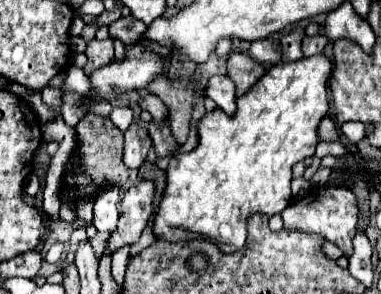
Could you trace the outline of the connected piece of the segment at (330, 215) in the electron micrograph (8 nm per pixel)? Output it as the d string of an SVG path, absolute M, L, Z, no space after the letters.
M331 187L331 189L323 189L311 195L311 203L309 203L309 195L301 197L297 201L293 201L283 213L281 213L283 221L285 221L285 229L291 231L303 231L303 233L315 233L321 235L325 239L329 239L331 243L335 243L347 257L351 257L353 253L353 237L355 237L355 205L339 205L339 189Z

